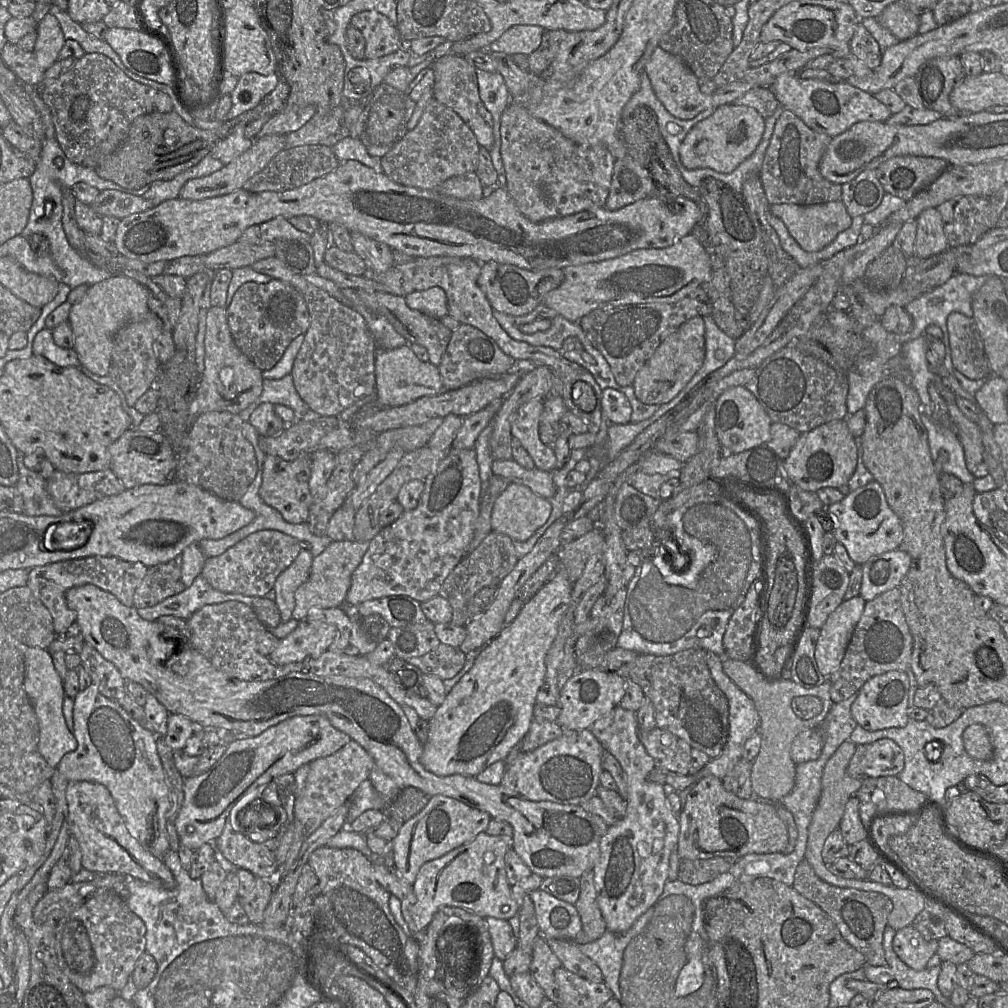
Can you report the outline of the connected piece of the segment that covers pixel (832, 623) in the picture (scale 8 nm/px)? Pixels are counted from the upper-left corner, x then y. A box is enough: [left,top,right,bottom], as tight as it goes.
[815,595,865,677]

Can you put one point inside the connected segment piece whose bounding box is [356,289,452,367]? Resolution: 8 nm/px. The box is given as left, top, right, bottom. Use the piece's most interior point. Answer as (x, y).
(416, 327)

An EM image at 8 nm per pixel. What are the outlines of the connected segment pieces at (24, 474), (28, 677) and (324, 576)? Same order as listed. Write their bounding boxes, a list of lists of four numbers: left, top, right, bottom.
[[16,453,63,516],[23,647,77,769],[292,541,368,621]]

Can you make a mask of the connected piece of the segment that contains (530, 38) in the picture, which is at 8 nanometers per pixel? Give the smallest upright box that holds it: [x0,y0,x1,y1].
[489,24,545,55]

